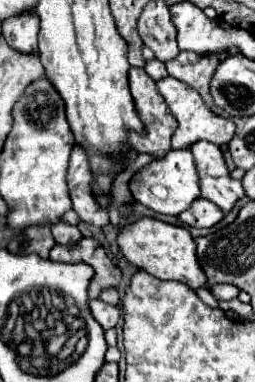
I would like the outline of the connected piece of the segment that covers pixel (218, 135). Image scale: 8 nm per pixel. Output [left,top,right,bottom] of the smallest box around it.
[156,77,234,149]

